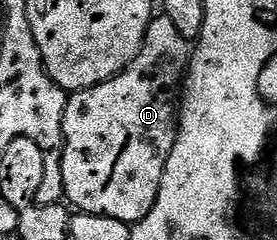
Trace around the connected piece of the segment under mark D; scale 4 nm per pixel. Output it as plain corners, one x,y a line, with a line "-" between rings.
155,16
149,22
140,54
122,74
68,95
63,112
63,188
70,207
82,214
111,216
111,220
130,224
142,222
147,212
155,208
159,184
177,139
179,91
187,77
190,57
190,39
179,36
169,18

